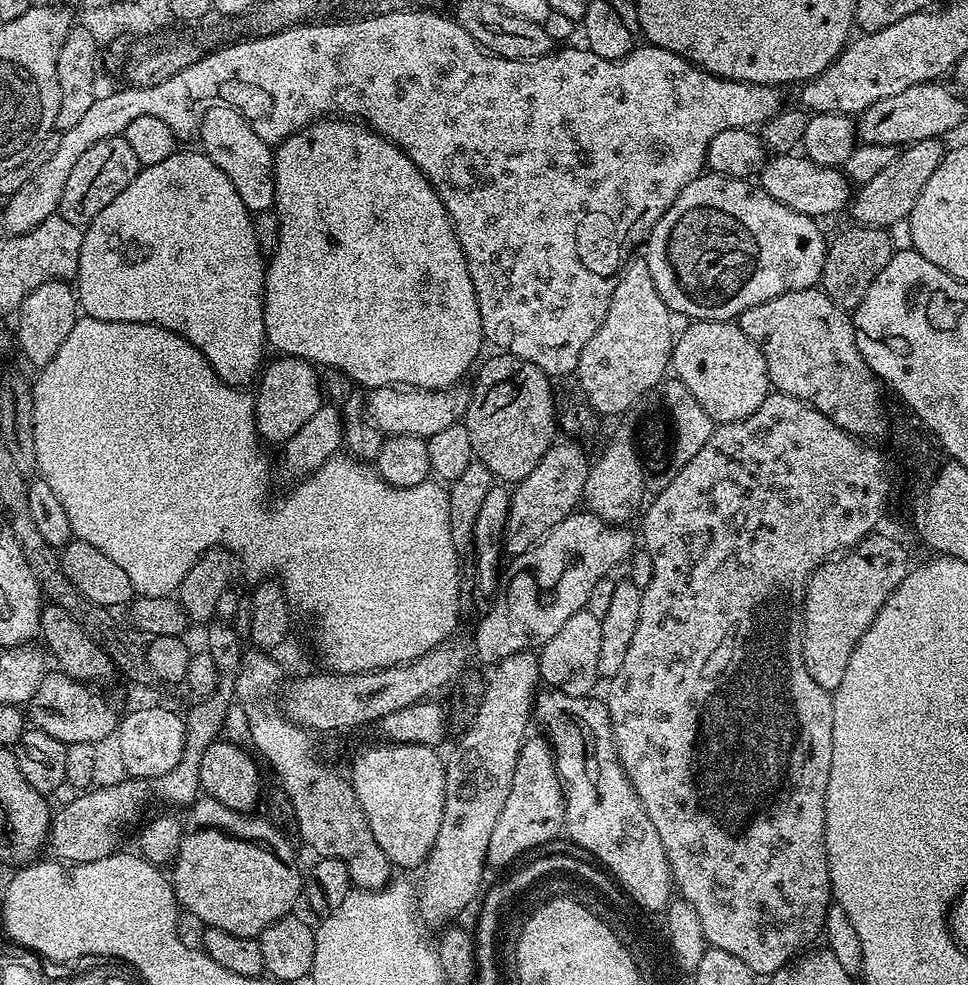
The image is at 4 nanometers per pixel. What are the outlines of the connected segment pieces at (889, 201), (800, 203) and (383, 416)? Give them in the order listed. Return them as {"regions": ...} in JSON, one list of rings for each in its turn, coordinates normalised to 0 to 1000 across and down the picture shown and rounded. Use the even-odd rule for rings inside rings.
{"regions":[[[[970,141],[949,142],[947,146],[927,153],[924,164],[919,164],[915,173],[910,173],[905,180],[899,181],[899,185],[887,188],[878,207],[881,224],[916,234],[924,225],[937,223],[944,213],[944,205],[948,205],[948,197],[952,197],[952,189],[957,189],[961,177],[969,173],[976,153],[976,147]]],[[[830,156],[799,157],[783,176],[784,190],[804,205],[840,221],[860,219],[877,210],[882,191],[867,170],[845,169]]],[[[479,392],[455,394],[445,398],[439,394],[385,394],[379,399],[379,425],[398,444],[433,443],[441,445],[461,437],[461,432],[476,429],[483,415],[485,395]]]]}

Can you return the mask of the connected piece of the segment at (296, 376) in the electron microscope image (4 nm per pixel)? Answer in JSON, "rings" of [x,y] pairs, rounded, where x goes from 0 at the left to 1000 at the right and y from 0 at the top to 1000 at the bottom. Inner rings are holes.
{"rings":[[[289,361],[276,374],[277,371],[262,394],[264,439],[274,452],[291,453],[300,445],[304,445],[304,441],[308,441],[308,437],[312,437],[312,432],[323,422],[324,416],[331,414],[332,379],[327,371],[303,361]]]}

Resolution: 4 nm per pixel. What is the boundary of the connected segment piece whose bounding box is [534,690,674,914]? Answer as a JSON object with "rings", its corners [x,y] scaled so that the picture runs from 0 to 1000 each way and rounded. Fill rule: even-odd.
{"rings":[[[562,701],[552,711],[553,734],[555,731],[566,742],[564,747],[570,757],[574,785],[583,797],[583,845],[601,864],[608,865],[603,867],[612,871],[617,869],[621,873],[616,872],[658,922],[666,927],[682,928],[689,923],[696,910],[694,884],[688,863],[684,859],[684,851],[680,851],[680,843],[676,843],[676,835],[671,835],[665,824],[663,814],[640,776],[632,752],[627,714],[623,710],[615,711],[614,708],[612,705],[586,707],[573,701]]]}

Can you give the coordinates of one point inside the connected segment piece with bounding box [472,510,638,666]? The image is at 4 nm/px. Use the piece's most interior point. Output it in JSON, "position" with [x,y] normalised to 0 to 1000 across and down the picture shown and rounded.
{"position":[564,594]}

